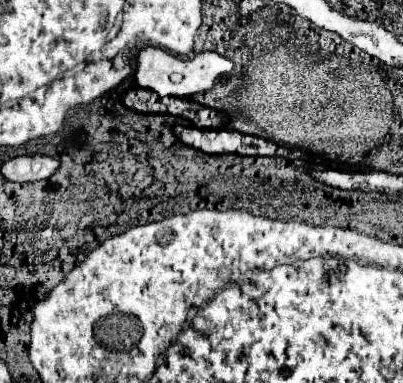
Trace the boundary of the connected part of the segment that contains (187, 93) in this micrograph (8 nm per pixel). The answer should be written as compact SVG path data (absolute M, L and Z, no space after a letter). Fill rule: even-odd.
M145 47L137 57L137 85L143 89L151 89L157 95L165 97L193 97L195 93L209 91L221 77L231 75L235 69L235 63L215 51L203 51L195 55L193 59L177 59L171 53L159 49L159 47Z

